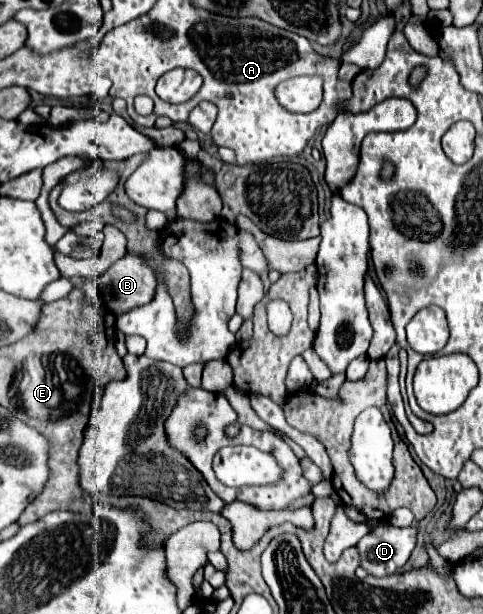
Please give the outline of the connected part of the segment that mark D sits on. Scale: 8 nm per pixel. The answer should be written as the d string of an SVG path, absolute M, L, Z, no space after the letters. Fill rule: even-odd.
M380 524L356 544L360 552L360 566L378 578L394 574L408 562L410 552L416 546L416 534L416 524L408 528Z

